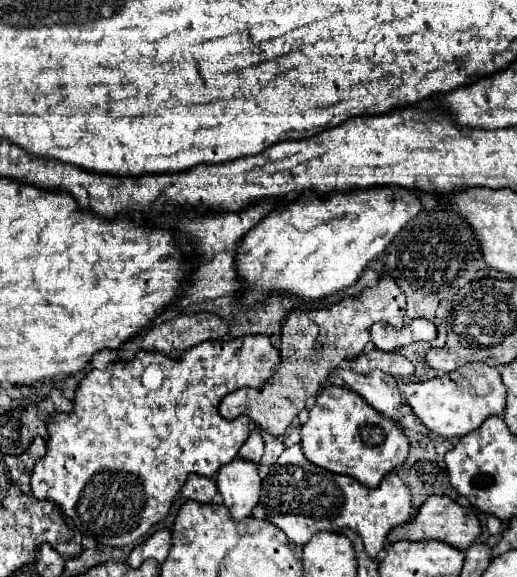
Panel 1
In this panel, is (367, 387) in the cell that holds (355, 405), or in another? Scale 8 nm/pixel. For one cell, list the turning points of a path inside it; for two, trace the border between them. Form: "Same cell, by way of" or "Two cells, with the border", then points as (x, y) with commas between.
Two cells, with the border (332, 385), (354, 390), (383, 416), (396, 421)

